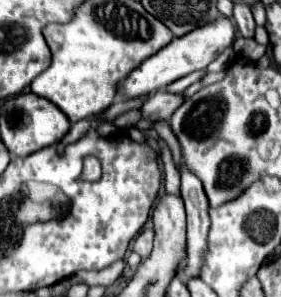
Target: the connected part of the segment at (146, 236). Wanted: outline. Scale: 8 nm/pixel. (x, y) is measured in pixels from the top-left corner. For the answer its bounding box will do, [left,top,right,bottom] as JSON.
[133,229,153,259]

